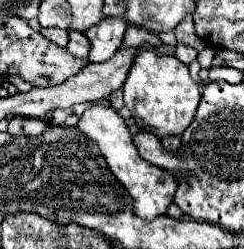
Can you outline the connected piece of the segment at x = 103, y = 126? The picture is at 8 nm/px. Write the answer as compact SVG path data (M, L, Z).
M99 103L91 105L79 119L77 123L79 131L83 131L83 135L87 135L89 139L95 139L99 151L103 153L103 157L107 159L107 165L111 167L111 173L119 179L119 183L127 189L127 193L133 197L135 201L135 213L143 219L155 219L159 215L163 215L167 211L167 207L173 201L173 193L177 189L177 181L173 175L169 175L167 171L149 165L145 159L139 157L137 147L133 143L133 137L129 133L129 127L125 123L125 119L113 109L113 107L103 107Z

